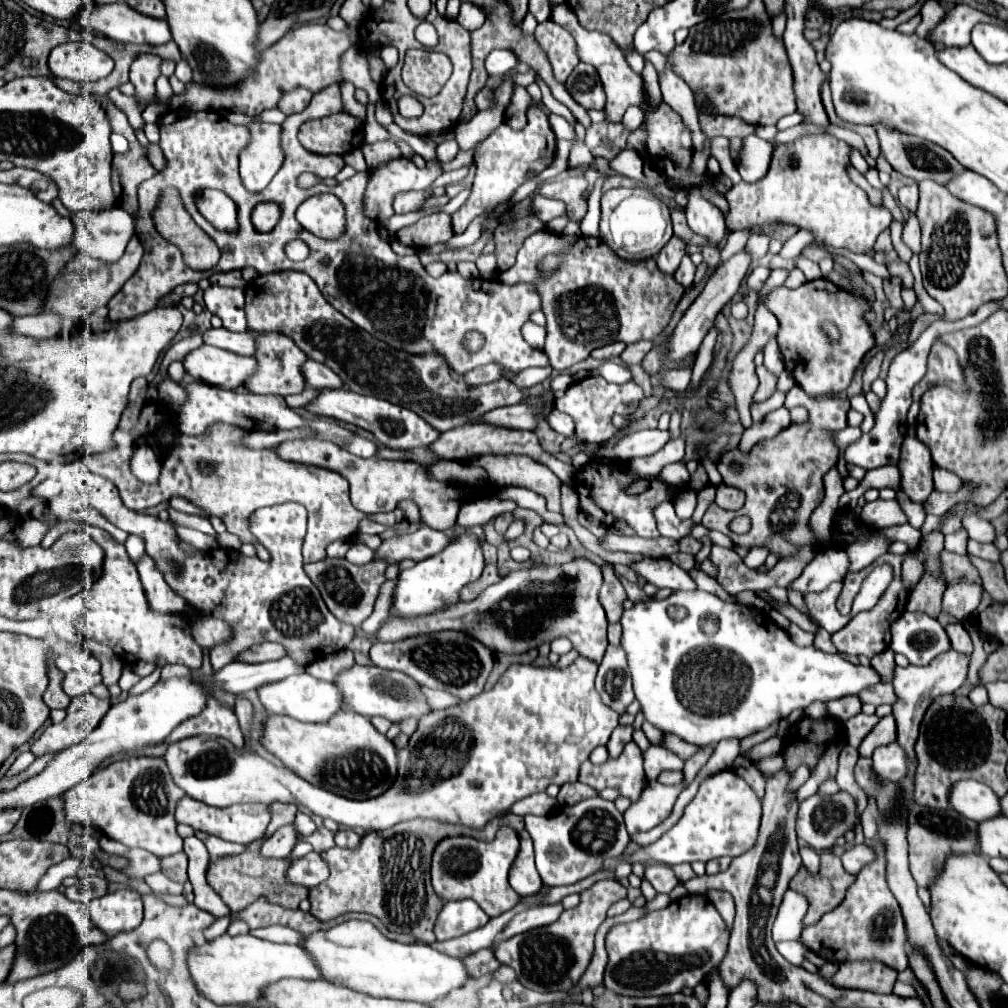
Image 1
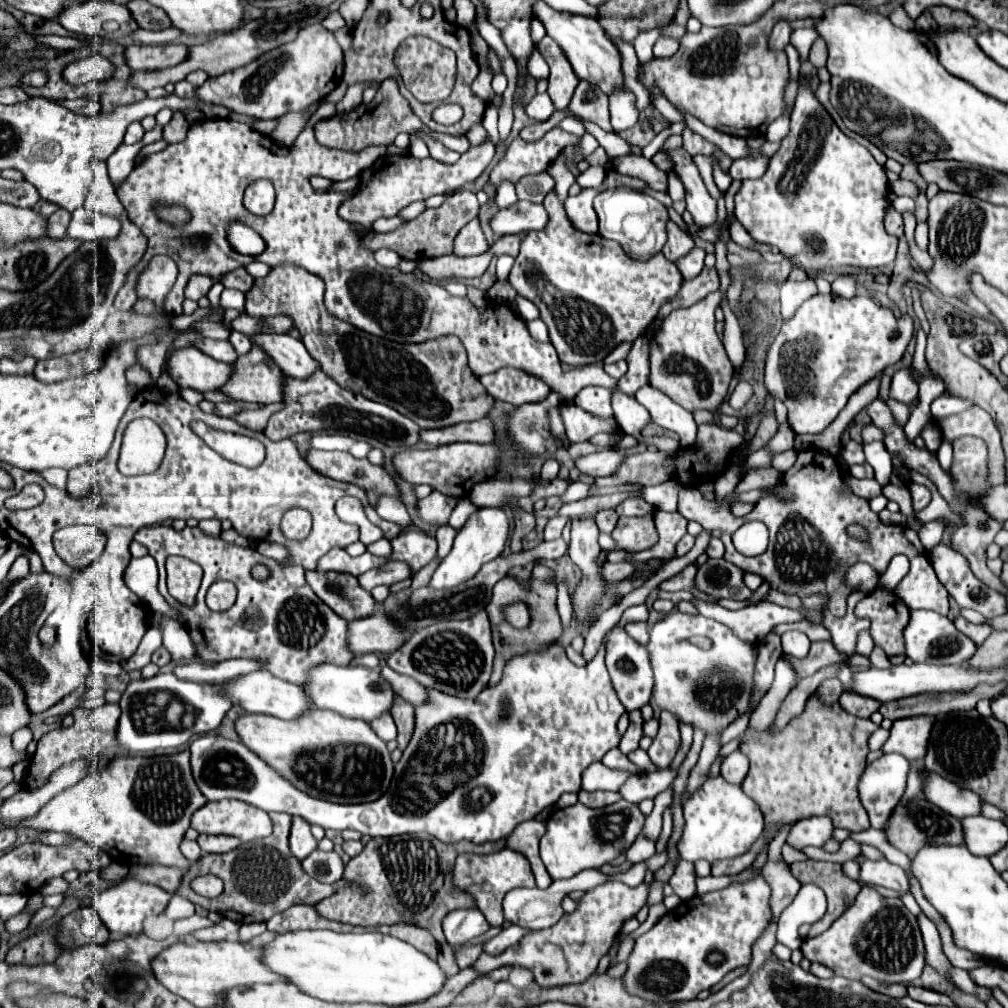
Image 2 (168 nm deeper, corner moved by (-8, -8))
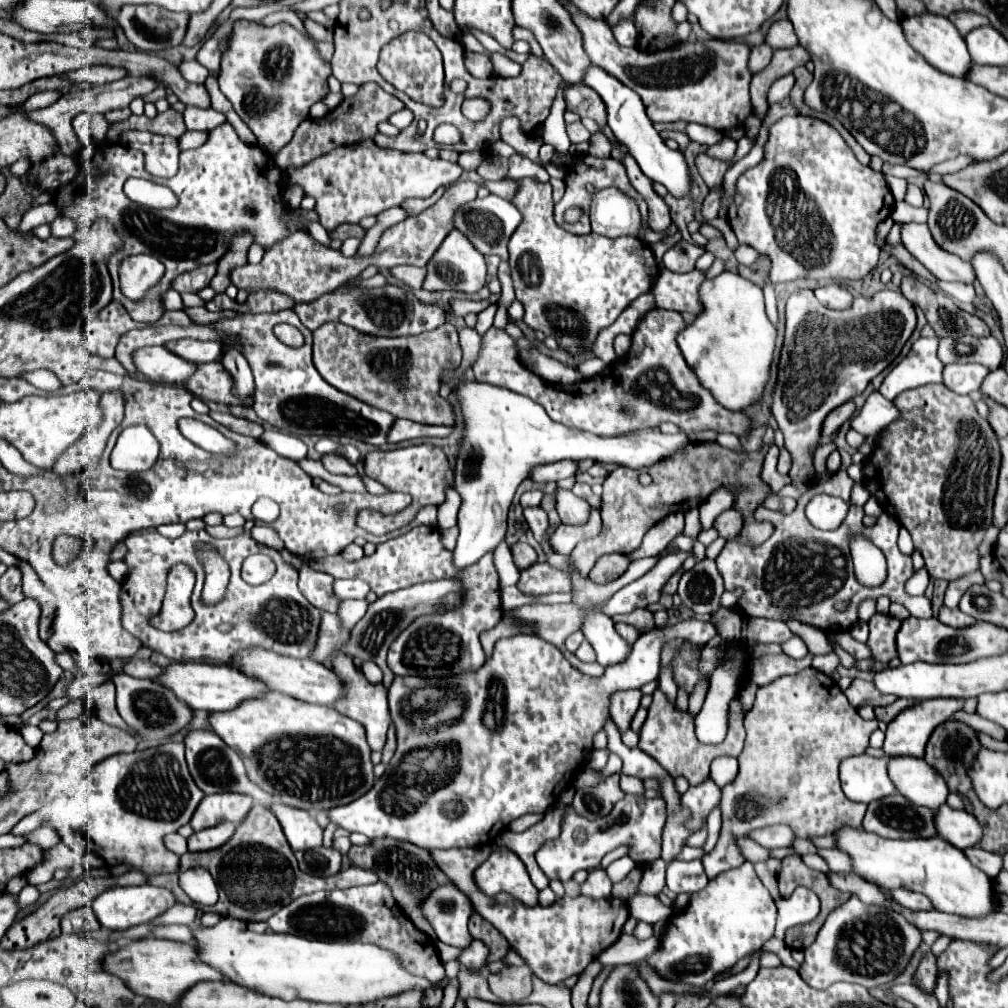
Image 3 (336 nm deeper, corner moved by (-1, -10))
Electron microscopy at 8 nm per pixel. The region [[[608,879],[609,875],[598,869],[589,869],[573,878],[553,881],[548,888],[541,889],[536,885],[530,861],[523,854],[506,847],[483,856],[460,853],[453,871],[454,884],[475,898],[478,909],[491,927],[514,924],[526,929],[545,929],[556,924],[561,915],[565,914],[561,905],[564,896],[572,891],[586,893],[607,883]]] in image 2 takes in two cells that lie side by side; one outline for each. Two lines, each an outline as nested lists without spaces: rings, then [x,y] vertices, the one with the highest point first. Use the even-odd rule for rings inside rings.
[[[506,847],[483,856],[460,853],[454,866],[453,882],[460,890],[475,898],[478,909],[484,914],[491,927],[506,926],[503,914],[506,893],[517,888],[537,888],[530,861],[523,854]]]
[[[589,869],[580,872],[573,878],[566,880],[553,881],[546,889],[541,888],[517,888],[505,894],[503,901],[503,914],[506,924],[514,924],[526,929],[545,929],[558,920],[561,915],[565,914],[562,908],[562,898],[572,891],[581,891],[586,893],[588,890],[596,888],[598,885],[607,883],[609,875],[603,874],[598,869]]]

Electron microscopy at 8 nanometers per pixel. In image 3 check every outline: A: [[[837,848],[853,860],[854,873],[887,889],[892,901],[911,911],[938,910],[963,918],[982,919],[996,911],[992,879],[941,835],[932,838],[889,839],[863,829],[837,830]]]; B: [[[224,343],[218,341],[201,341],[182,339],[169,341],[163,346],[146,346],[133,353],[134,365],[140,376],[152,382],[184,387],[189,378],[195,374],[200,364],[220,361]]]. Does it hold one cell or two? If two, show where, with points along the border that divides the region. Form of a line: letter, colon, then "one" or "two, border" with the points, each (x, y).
A: two, border (888, 891), (892, 888), (904, 887), (922, 893), (933, 908)
B: two, border (164, 347), (181, 356), (197, 365)

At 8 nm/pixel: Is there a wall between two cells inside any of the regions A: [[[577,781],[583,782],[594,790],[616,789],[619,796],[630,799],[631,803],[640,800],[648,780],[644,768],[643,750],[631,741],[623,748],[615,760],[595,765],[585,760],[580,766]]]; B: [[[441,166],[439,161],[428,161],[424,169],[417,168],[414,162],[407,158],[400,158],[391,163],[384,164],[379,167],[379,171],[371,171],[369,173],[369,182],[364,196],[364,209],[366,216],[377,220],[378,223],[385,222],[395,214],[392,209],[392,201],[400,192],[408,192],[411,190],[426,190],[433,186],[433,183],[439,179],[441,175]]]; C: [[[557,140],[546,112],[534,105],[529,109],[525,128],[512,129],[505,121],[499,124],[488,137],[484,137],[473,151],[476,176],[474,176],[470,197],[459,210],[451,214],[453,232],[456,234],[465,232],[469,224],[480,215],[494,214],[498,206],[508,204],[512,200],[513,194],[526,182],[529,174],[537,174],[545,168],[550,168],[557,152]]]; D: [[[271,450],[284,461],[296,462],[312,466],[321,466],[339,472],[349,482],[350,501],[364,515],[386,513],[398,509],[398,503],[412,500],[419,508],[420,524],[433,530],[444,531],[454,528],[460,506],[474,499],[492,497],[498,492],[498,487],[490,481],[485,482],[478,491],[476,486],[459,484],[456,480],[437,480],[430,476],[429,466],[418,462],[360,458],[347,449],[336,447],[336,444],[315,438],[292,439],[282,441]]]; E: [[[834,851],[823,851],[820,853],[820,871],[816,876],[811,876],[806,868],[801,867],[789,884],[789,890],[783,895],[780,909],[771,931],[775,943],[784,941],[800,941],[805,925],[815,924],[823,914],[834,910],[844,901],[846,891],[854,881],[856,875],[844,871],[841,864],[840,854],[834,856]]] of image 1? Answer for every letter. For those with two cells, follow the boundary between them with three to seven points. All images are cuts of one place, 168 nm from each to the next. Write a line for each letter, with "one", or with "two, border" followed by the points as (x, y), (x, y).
A: one
B: one
C: one
D: one
E: two, border (789, 889), (797, 891), (807, 902), (807, 912), (803, 917), (805, 924)

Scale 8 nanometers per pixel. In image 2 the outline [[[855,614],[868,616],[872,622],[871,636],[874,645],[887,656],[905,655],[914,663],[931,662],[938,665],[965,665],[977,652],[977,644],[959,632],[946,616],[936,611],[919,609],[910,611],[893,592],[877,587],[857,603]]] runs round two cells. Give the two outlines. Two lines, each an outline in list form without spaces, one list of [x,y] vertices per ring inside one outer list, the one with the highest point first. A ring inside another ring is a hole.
[[[877,587],[857,603],[855,614],[868,616],[872,622],[874,645],[887,656],[905,655],[904,630],[910,619],[910,610],[893,592]]]
[[[919,609],[910,612],[909,622],[904,630],[906,654],[914,663],[931,662],[938,665],[965,665],[977,652],[977,644],[959,632],[946,616],[936,611]]]

